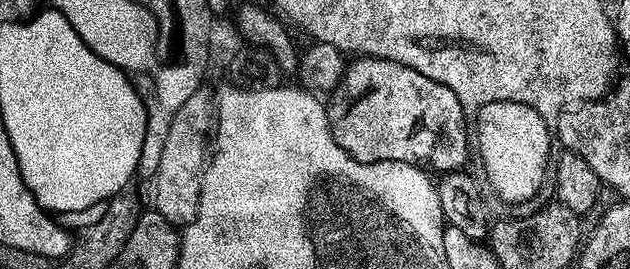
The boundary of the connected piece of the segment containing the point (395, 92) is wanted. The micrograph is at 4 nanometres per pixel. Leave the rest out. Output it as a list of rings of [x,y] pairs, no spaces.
[[[359,57],[354,62],[326,104],[327,123],[345,153],[362,163],[405,161],[438,173],[468,166],[468,116],[453,89],[397,61]]]

